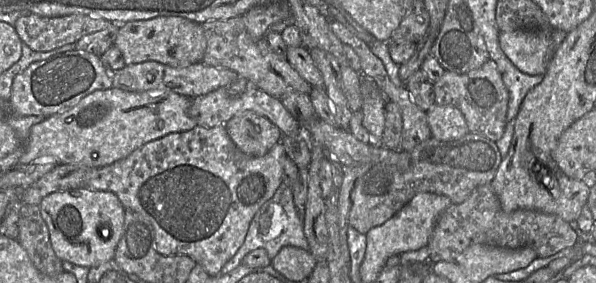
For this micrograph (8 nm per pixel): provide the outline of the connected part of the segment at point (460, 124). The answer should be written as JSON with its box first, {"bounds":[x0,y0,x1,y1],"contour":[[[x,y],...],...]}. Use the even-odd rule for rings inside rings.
{"bounds":[426,103,470,140],"contour":[[[435,103],[426,114],[431,135],[437,140],[456,140],[470,132],[463,113],[455,106]]]}

